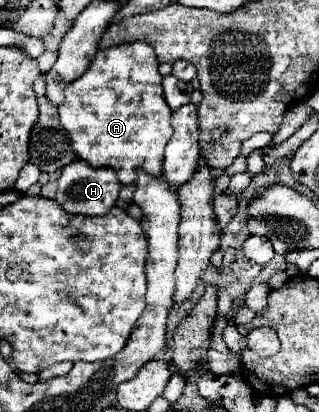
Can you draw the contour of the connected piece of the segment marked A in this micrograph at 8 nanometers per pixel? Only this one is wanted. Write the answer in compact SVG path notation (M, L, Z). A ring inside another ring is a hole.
M134 41L134 43L122 43L108 49L100 49L94 61L90 63L88 71L66 85L64 95L66 99L58 107L60 123L68 131L72 151L80 159L88 161L92 167L110 165L118 173L120 183L134 183L136 169L144 169L152 177L162 175L164 147L172 135L172 127L170 127L172 111L164 101L162 75L158 71L158 59L150 45L142 41Z

